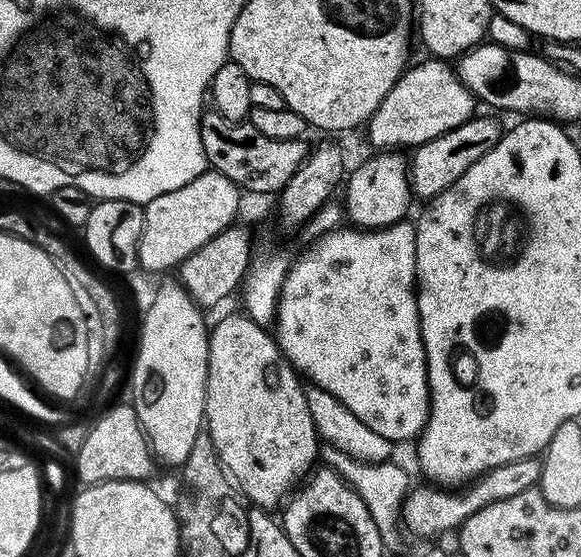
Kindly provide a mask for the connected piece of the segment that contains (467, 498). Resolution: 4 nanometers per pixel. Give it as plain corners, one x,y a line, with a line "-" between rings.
520,459
511,461
502,467
496,467
477,476
468,485
460,489
446,489
441,485
414,486
410,490
402,506
401,521
406,532
418,535
425,541
433,541
436,535
456,532
483,505
491,505
495,501
503,501
503,497
513,497
515,493
534,490
541,482
541,459

